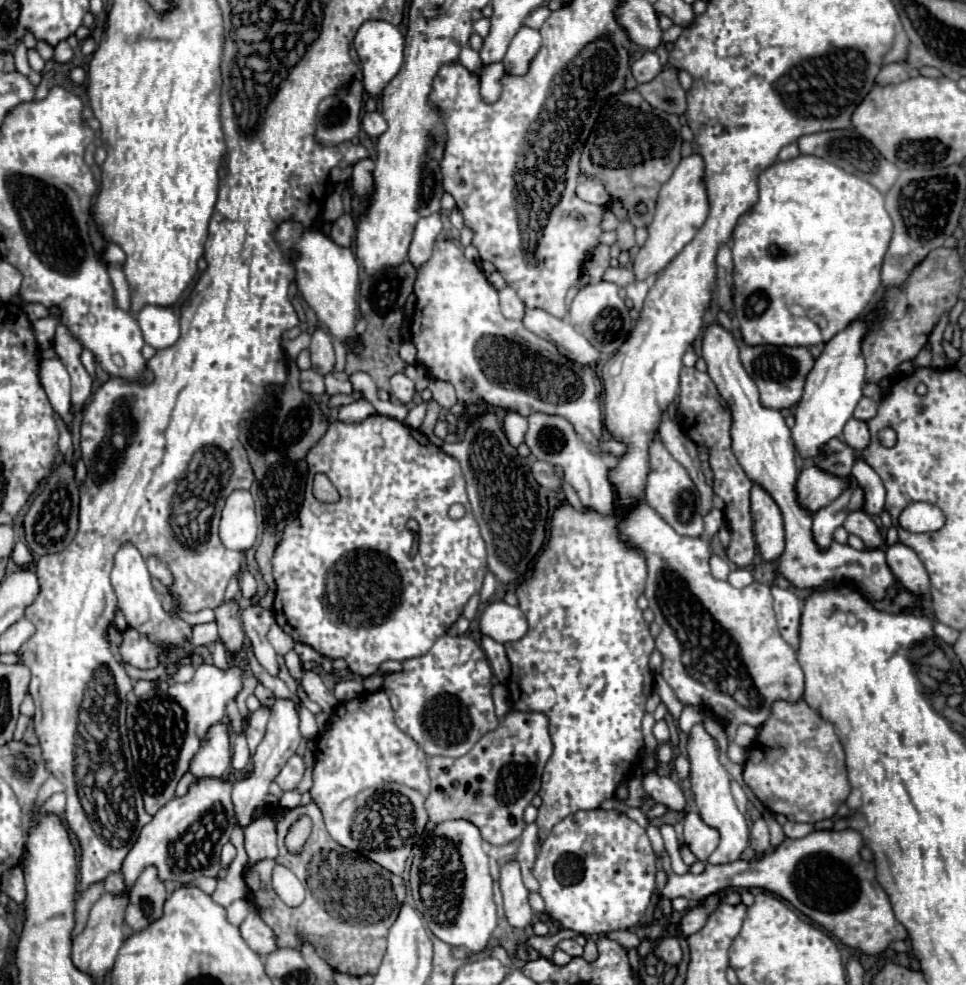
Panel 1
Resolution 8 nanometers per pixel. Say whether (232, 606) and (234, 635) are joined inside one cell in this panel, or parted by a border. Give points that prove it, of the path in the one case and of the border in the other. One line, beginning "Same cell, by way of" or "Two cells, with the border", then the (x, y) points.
Same cell, by way of (224, 620)

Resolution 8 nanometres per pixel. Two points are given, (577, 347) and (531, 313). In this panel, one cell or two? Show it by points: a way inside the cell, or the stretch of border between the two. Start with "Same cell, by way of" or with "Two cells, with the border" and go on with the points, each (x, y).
Same cell, by way of (554, 332)

